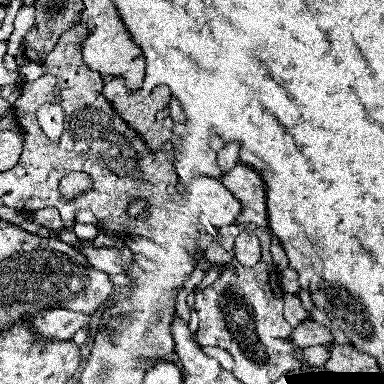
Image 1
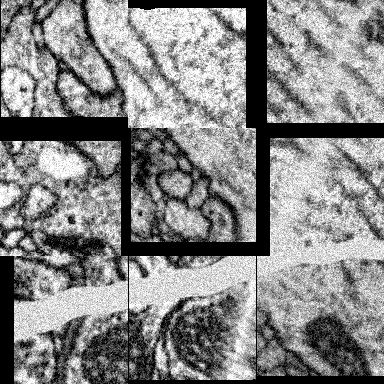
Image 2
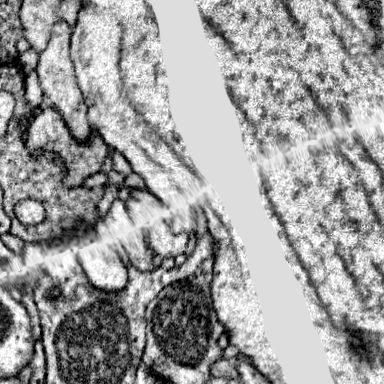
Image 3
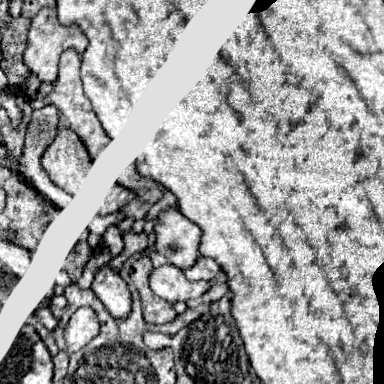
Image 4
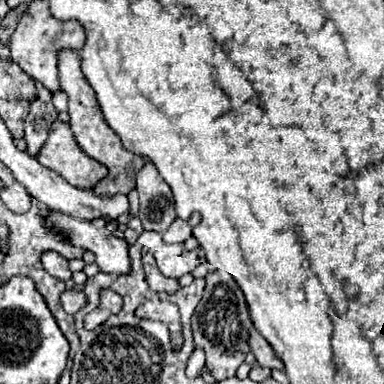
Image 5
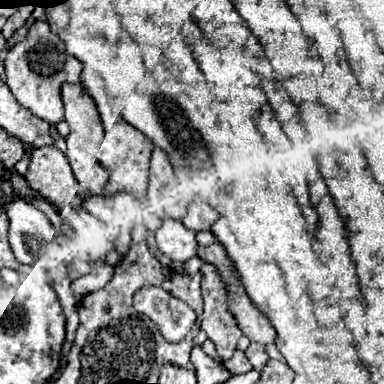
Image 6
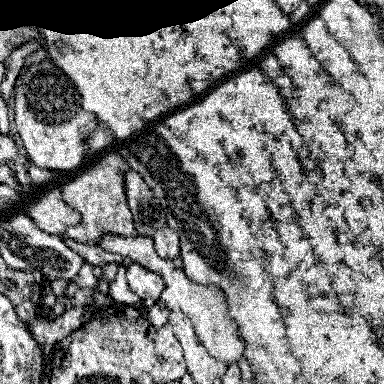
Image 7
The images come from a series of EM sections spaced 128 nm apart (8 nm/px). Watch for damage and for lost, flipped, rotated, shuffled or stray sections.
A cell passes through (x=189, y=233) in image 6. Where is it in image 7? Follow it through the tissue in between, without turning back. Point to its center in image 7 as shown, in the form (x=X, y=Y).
(x=145, y=283)

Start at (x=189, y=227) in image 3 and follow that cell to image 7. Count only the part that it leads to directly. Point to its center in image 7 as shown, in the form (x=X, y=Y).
(x=167, y=242)

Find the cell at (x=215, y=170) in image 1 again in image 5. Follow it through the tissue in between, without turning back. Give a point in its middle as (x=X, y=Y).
(x=157, y=204)

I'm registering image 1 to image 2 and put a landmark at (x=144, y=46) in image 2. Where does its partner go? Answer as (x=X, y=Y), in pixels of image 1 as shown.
(x=174, y=20)

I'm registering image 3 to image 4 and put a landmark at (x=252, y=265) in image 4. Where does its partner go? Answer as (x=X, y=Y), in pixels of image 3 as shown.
(x=221, y=221)

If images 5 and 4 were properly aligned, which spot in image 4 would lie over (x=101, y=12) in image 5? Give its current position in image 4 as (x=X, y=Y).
(x=106, y=29)

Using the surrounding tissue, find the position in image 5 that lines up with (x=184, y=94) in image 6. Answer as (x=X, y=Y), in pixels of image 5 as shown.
(x=172, y=101)

